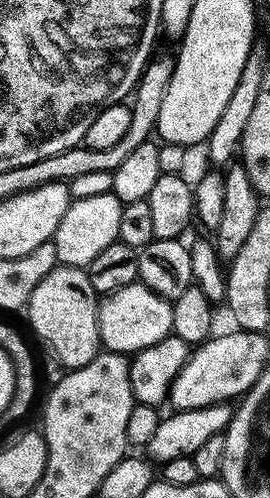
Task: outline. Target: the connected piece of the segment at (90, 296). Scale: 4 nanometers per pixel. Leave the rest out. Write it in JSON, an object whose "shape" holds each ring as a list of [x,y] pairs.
{"shape":[[[59,266],[32,294],[28,317],[35,334],[54,351],[63,369],[73,370],[88,366],[103,351],[99,307],[100,297],[92,286],[89,271]]]}

